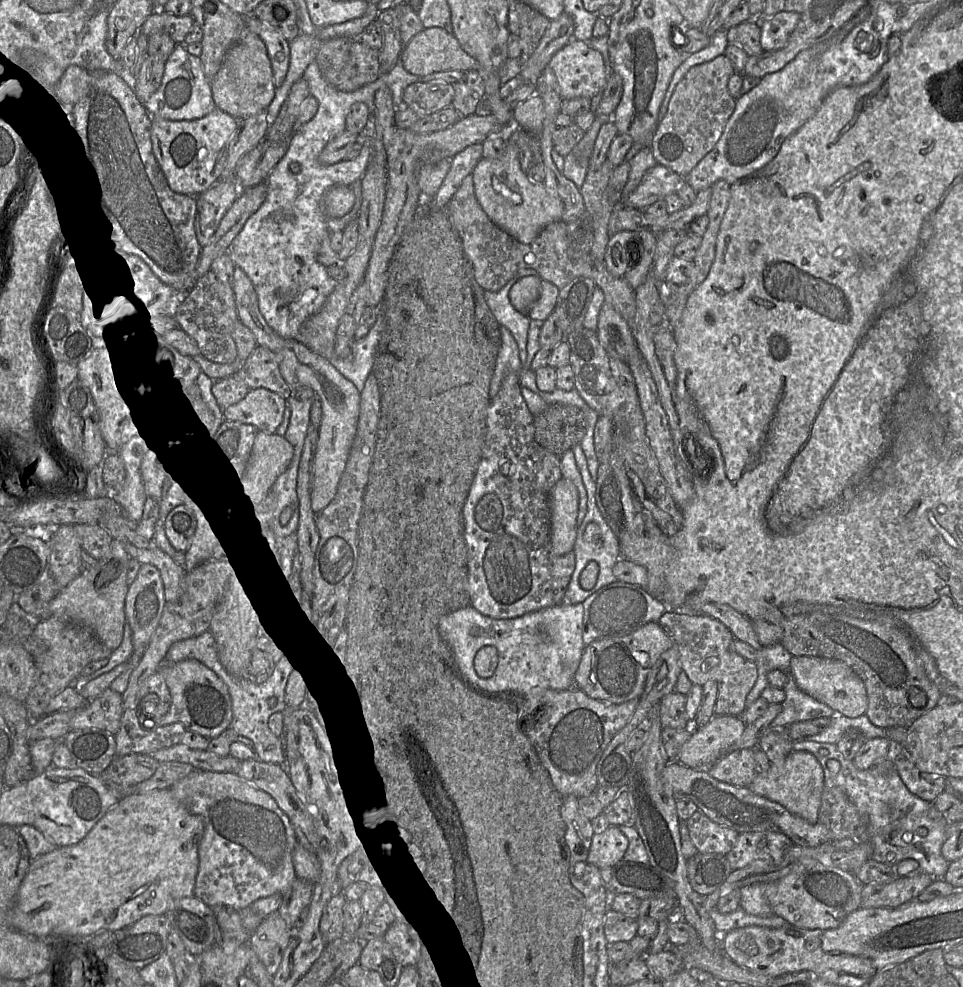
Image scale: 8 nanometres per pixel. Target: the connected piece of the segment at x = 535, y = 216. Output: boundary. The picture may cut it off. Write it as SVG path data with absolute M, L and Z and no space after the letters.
M508 142L501 157L482 158L471 173L475 196L490 220L513 238L530 244L548 224L562 219L562 200L544 183L534 183L521 169L519 148Z

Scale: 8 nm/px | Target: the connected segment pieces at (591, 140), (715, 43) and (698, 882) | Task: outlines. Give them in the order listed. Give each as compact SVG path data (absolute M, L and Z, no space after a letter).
M612 117L596 118L591 128L585 132L583 139L565 158L560 156L555 150L552 152L552 159L557 169L579 189L585 181L589 168L589 161L594 150L600 127L611 119Z
M725 30L718 31L712 38L710 44L689 56L683 61L683 63L675 70L669 87L665 93L665 97L660 106L659 110L659 120L663 119L667 110L668 105L671 100L671 97L679 84L679 82L683 79L686 73L694 66L700 65L703 63L710 62L717 58L720 55L725 55L726 48L729 45L729 41L726 35Z
M697 852L686 861L688 882L697 894L705 897L720 888L733 872L726 855Z

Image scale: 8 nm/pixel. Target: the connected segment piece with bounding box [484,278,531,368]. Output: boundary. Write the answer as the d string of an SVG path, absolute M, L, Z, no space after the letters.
M511 279L497 292L485 291L484 298L493 316L501 326L507 328L517 343L522 368L527 357L527 337L531 319L514 308L509 293L517 279Z

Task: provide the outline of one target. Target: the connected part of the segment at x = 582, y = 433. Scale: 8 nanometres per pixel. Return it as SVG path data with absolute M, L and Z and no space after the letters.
M546 403L546 408L540 414L533 415L533 423L535 441L558 457L580 444L587 460L589 472L592 478L596 479L599 461L596 457L593 440L595 425L589 425L587 432L587 421L580 408L561 403Z

